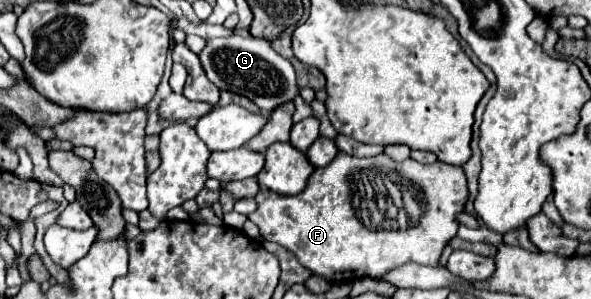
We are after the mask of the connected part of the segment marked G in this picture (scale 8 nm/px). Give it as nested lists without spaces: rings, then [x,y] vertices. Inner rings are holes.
[[[211,38],[207,40],[207,46],[199,54],[203,70],[207,78],[219,88],[227,92],[235,92],[241,96],[247,96],[249,100],[255,100],[255,104],[269,112],[275,106],[293,100],[299,94],[297,82],[295,82],[295,70],[289,60],[279,56],[271,44],[263,38]]]

